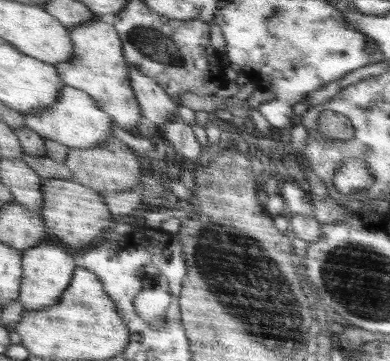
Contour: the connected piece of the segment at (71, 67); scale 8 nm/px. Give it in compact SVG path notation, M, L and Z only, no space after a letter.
M99 17L92 22L78 24L68 29L74 46L71 60L55 66L58 76L65 85L86 92L97 106L112 117L112 122L129 132L138 132L143 128L143 116L134 89L128 79L129 63L125 60L117 31L106 18Z

